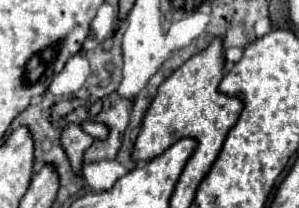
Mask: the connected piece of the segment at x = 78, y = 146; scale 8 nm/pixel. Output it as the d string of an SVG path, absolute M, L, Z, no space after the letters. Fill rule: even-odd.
M69 124L65 126L65 130L61 132L61 146L65 150L65 154L71 160L71 166L75 172L81 170L81 162L83 162L83 154L85 150L93 144L93 138L89 134L85 134L77 124Z

